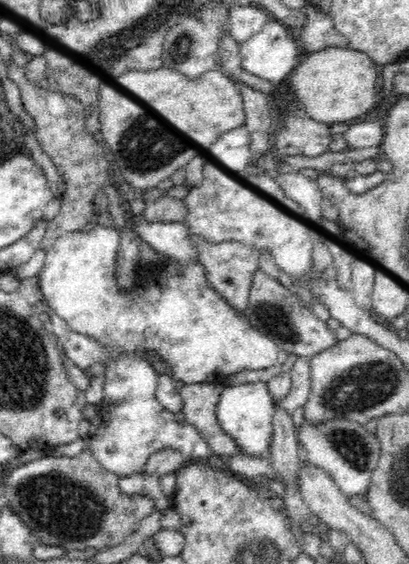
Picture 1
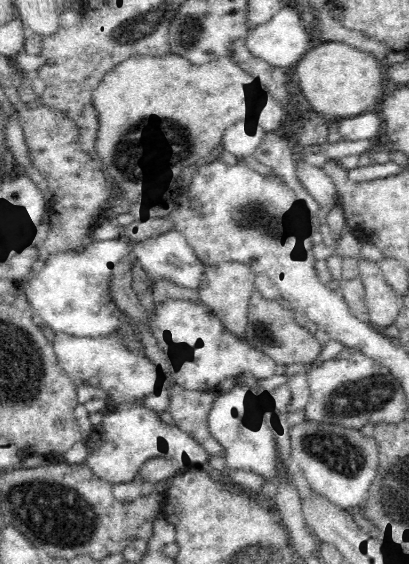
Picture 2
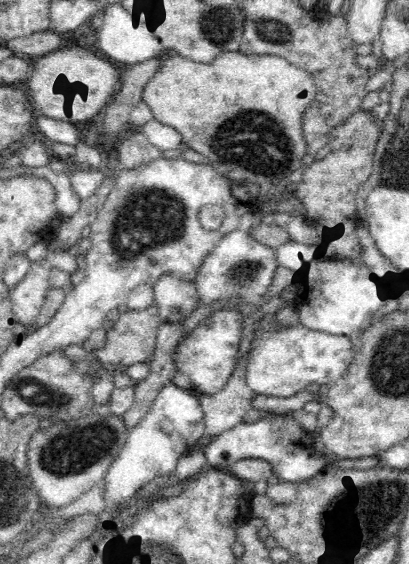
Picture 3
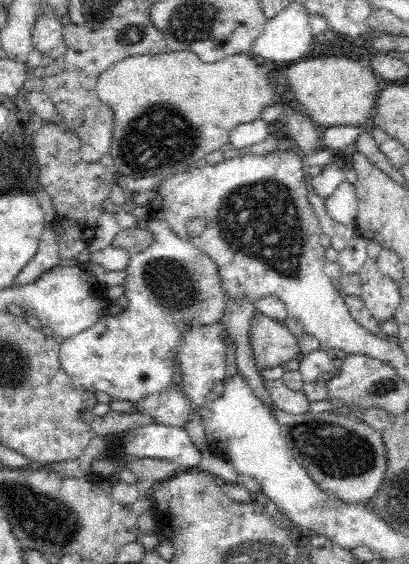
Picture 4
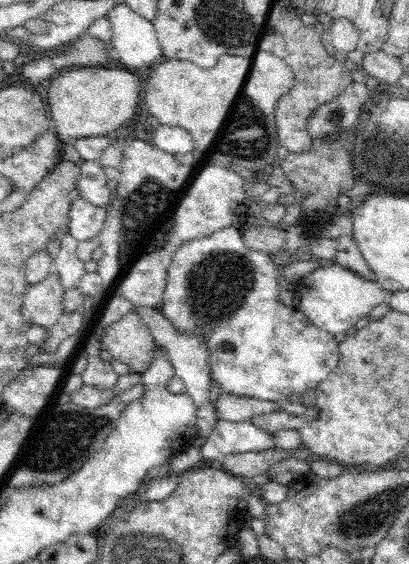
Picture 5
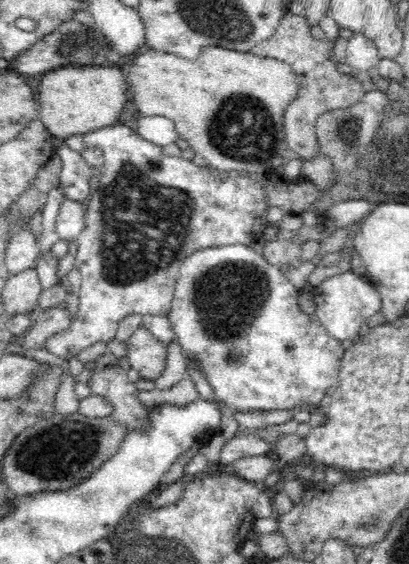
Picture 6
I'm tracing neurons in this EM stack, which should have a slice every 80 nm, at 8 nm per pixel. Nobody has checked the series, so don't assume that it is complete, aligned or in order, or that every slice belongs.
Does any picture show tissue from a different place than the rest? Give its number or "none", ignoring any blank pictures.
none

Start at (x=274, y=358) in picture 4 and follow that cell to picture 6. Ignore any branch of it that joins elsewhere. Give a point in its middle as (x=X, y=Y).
(x=146, y=355)

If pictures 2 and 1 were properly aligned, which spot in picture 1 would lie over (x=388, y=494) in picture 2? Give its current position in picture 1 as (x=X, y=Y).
(x=395, y=483)

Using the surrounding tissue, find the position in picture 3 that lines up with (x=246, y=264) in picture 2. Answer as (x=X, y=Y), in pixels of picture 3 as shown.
(x=162, y=264)

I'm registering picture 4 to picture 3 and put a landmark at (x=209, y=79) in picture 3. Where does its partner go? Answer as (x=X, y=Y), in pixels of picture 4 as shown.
(x=199, y=79)

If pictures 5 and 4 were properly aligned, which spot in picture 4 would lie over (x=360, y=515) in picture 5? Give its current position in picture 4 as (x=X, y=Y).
(x=45, y=517)

